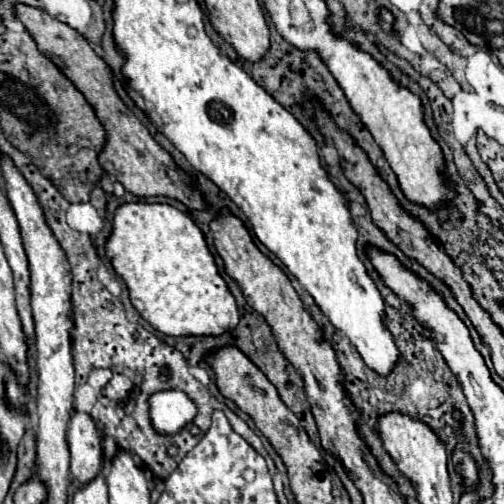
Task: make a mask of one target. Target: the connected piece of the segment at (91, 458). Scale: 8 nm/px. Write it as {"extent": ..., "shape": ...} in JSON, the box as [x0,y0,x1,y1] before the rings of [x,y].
{"extent":[66,411,102,485],"shape":[[[76,411],[66,431],[66,443],[70,451],[70,473],[82,485],[92,481],[102,465],[102,439],[88,413]]]}

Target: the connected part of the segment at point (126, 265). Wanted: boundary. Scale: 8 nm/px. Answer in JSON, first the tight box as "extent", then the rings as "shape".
{"extent":[106,203,238,337],"shape":[[[124,203],[114,213],[112,235],[106,241],[106,253],[112,259],[116,275],[120,275],[128,285],[132,305],[142,315],[142,319],[146,319],[156,331],[170,337],[206,337],[222,335],[226,331],[232,331],[234,325],[238,325],[238,305],[226,281],[218,273],[214,255],[206,245],[204,233],[186,213],[178,211],[176,207],[166,203]]]}

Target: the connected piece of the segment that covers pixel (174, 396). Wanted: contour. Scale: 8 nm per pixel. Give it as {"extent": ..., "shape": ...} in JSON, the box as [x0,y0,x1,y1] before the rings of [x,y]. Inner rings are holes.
{"extent":[148,389,196,435],"shape":[[[180,389],[152,393],[148,409],[150,423],[158,435],[176,435],[196,417],[196,403]]]}

